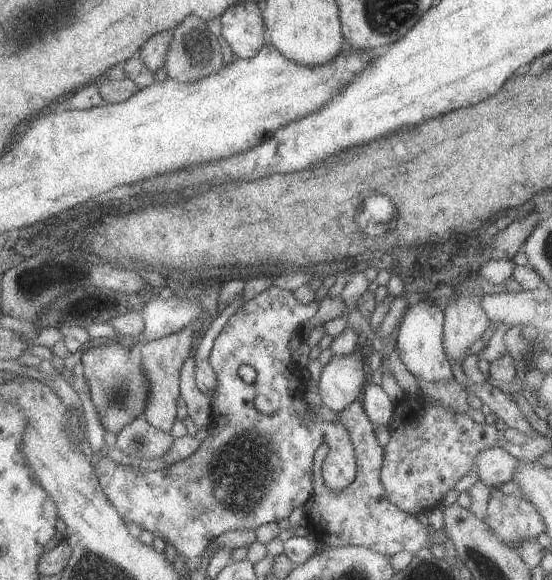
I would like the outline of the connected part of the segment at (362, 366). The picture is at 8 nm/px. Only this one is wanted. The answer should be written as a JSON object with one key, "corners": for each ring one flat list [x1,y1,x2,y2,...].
{"corners":[[364,346,348,355,333,356,325,366,319,388,324,405,342,413,356,399,363,399,370,384,370,370]]}

